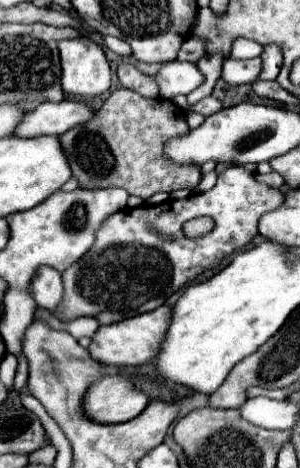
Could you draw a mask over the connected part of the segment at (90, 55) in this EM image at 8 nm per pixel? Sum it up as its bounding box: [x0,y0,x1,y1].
[62,36,110,98]

